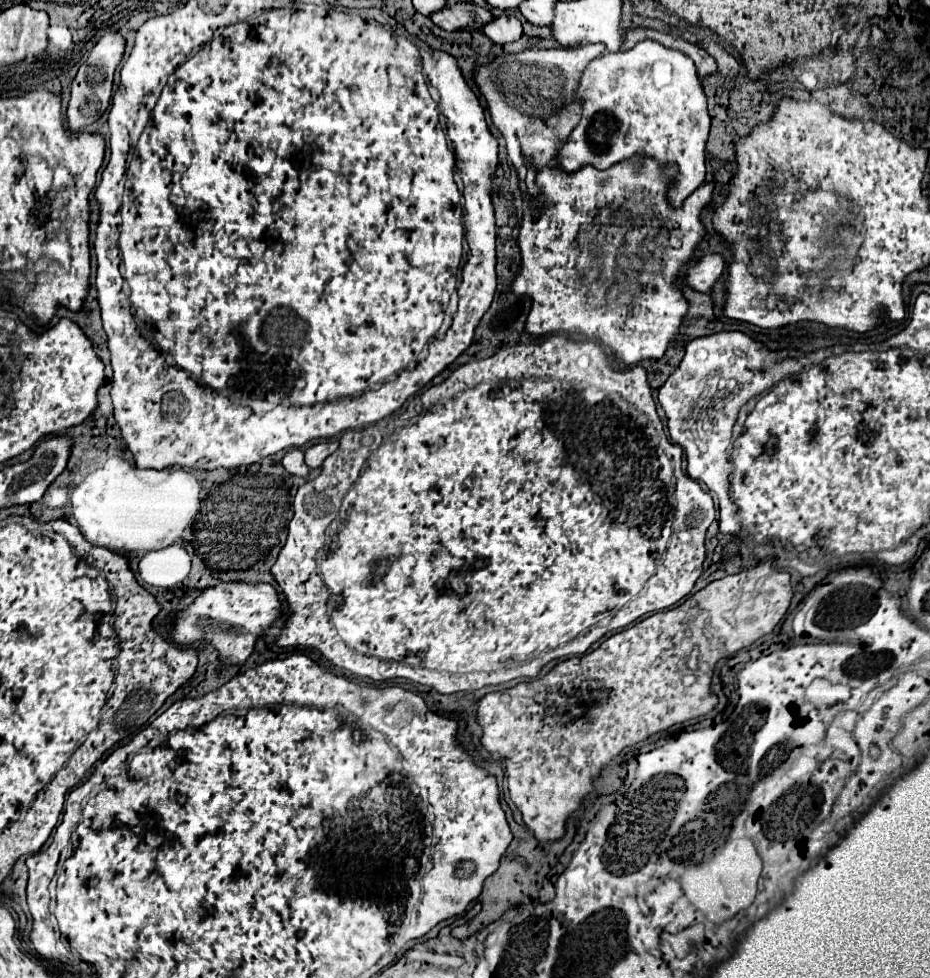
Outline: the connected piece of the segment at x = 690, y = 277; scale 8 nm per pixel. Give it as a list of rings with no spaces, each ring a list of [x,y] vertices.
[[[719,254],[701,256],[685,274],[685,284],[697,292],[709,292],[725,270],[725,260]]]

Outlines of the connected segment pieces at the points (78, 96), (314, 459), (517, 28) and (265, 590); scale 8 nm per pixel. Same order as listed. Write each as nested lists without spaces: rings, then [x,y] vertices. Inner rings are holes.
[[[105,34],[93,46],[89,58],[79,66],[79,72],[71,86],[71,100],[69,100],[69,108],[67,108],[67,120],[69,120],[71,130],[79,130],[83,126],[97,122],[99,116],[107,110],[109,98],[112,98],[115,70],[123,60],[125,44],[127,44],[127,40],[121,34]]]
[[[325,440],[325,442],[317,442],[309,448],[305,448],[305,464],[309,468],[319,468],[323,464],[323,460],[333,454],[337,450],[337,440]]]
[[[501,14],[501,16],[495,16],[491,22],[487,22],[481,28],[481,32],[495,44],[507,44],[521,38],[523,26],[515,14]]]
[[[221,582],[215,588],[207,588],[207,590],[199,592],[197,600],[191,606],[187,606],[183,612],[177,614],[177,622],[171,628],[171,638],[177,644],[183,644],[183,646],[191,646],[197,640],[209,640],[217,648],[225,666],[243,664],[251,656],[255,640],[261,638],[261,632],[279,616],[281,616],[281,602],[279,602],[277,592],[271,584],[251,586],[251,584],[245,584],[245,582]]]

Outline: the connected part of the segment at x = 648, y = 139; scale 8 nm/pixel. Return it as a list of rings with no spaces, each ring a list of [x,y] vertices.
[[[643,40],[627,52],[615,52],[615,54],[609,52],[601,58],[595,58],[585,68],[573,98],[583,104],[581,120],[575,126],[575,130],[569,134],[567,142],[557,150],[555,162],[549,164],[551,168],[561,168],[563,172],[571,174],[591,164],[597,170],[607,170],[613,164],[629,160],[633,156],[655,158],[659,166],[675,164],[679,172],[673,176],[667,190],[667,202],[671,208],[679,208],[683,200],[703,184],[709,112],[695,64],[683,52],[665,48],[663,44],[653,40]]]

